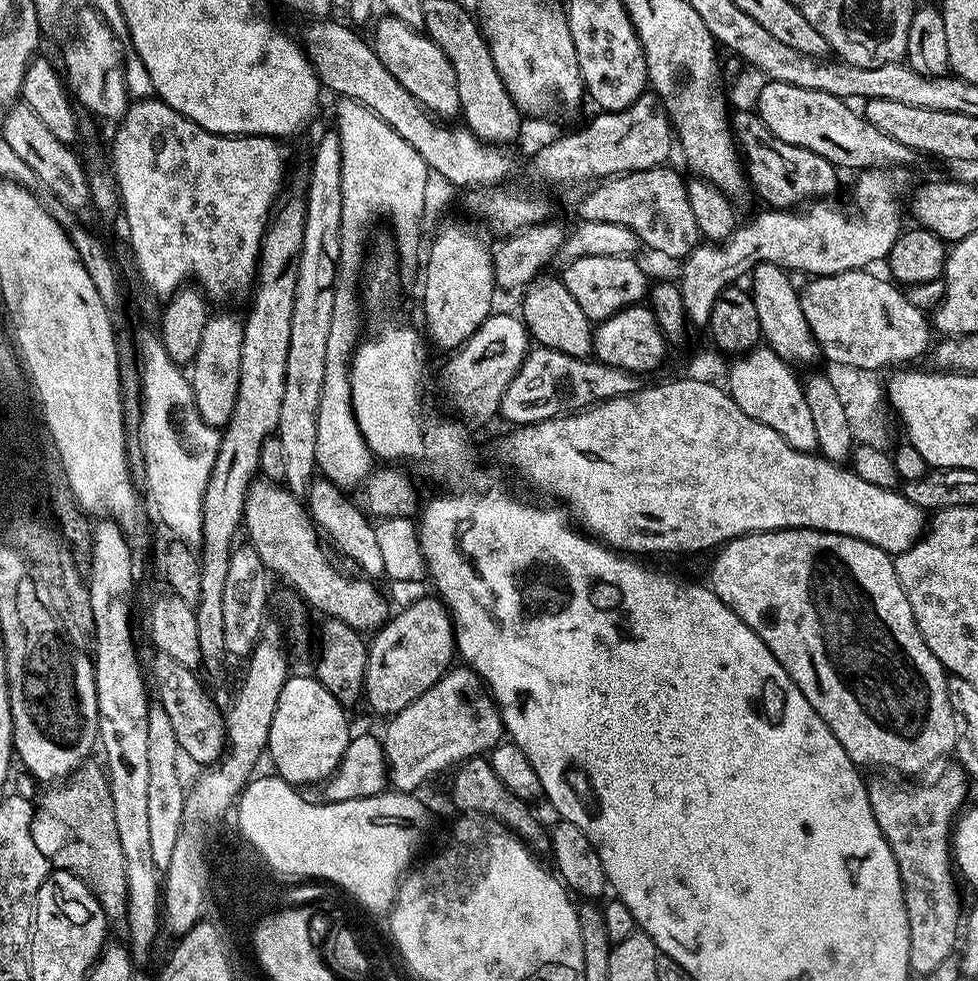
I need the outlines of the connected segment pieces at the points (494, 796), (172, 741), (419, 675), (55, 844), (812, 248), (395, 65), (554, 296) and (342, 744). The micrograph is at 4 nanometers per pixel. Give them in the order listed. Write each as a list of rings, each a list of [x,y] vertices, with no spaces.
[[[472,756],[469,760],[455,765],[452,774],[452,800],[461,808],[459,810],[461,813],[479,814],[491,818],[503,824],[507,831],[519,836],[533,849],[544,850],[549,847],[549,833],[546,828],[536,821],[535,814],[528,809],[529,805],[511,793],[499,780],[488,758]]]
[[[152,702],[148,705],[148,718],[149,721],[147,723],[147,749],[149,751],[149,768],[150,768],[150,786],[149,786],[149,794],[147,795],[147,818],[150,822],[150,837],[151,837],[151,853],[154,854],[154,866],[159,870],[168,869],[170,866],[170,858],[174,854],[174,842],[178,842],[178,830],[182,826],[182,806],[184,805],[184,798],[186,795],[186,780],[184,784],[184,780],[180,777],[180,756],[182,760],[182,749],[180,743],[174,738],[174,726],[170,723],[170,718],[166,715],[166,710],[160,703]]]
[[[432,596],[406,605],[397,616],[395,613],[385,620],[368,644],[363,699],[368,700],[369,706],[383,718],[395,716],[410,706],[414,698],[426,694],[426,690],[441,680],[453,663],[456,633],[452,616],[443,600]]]
[[[89,767],[59,786],[44,790],[34,804],[34,846],[42,850],[53,869],[74,874],[98,898],[109,918],[127,917],[126,861],[114,822],[114,801],[105,769]]]
[[[885,166],[870,168],[859,173],[856,185],[852,188],[853,200],[843,208],[829,198],[820,198],[815,202],[805,203],[795,210],[786,208],[768,208],[737,226],[723,242],[701,242],[683,257],[680,268],[680,294],[684,303],[689,325],[707,325],[710,310],[720,296],[720,291],[729,287],[740,275],[747,273],[757,261],[776,264],[779,268],[796,272],[809,272],[809,277],[833,276],[836,272],[855,272],[872,266],[875,260],[883,261],[890,254],[890,246],[899,238],[900,225],[900,191],[904,188],[908,176],[903,167]]]
[[[381,15],[376,24],[376,33],[370,36],[378,58],[394,78],[410,92],[423,108],[437,118],[456,118],[460,116],[458,102],[458,82],[454,82],[454,70],[446,62],[446,54],[423,31],[416,31],[396,16]]]
[[[540,274],[536,279],[531,280],[523,289],[524,297],[520,300],[518,315],[528,328],[529,337],[539,347],[558,350],[562,354],[571,356],[582,356],[585,358],[592,356],[592,329],[593,321],[582,314],[582,306],[566,290],[563,279],[546,274]]]
[[[289,675],[288,680],[282,686],[282,694],[278,694],[278,706],[274,706],[274,718],[270,722],[268,731],[267,759],[272,759],[275,775],[293,786],[315,786],[328,779],[332,772],[342,762],[342,754],[346,750],[350,739],[348,732],[348,716],[345,705],[340,704],[322,686],[315,675],[296,676]]]

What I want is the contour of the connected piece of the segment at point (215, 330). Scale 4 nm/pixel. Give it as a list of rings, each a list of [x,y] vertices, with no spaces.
[[[209,315],[202,330],[202,340],[198,345],[198,352],[190,363],[190,383],[194,394],[194,406],[198,408],[198,414],[202,416],[202,422],[206,422],[211,428],[220,430],[230,422],[230,414],[234,414],[234,402],[238,396],[238,374],[242,374],[242,338],[244,326],[241,317]]]

